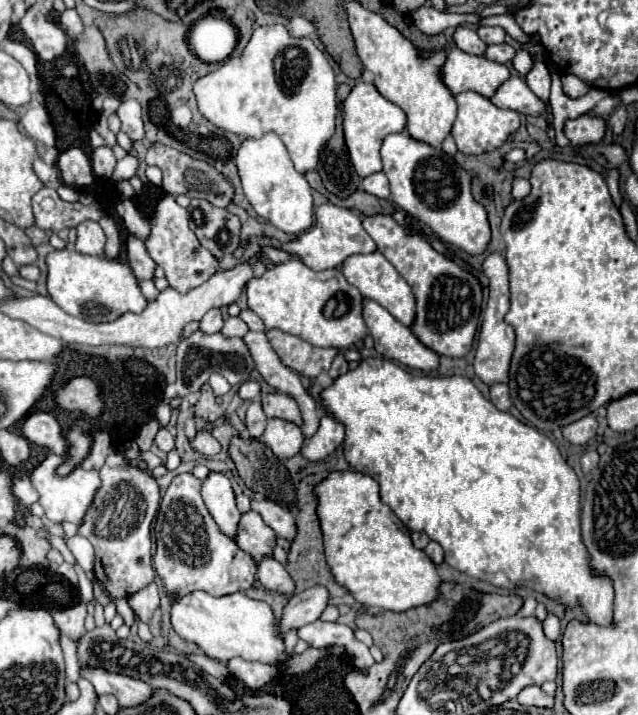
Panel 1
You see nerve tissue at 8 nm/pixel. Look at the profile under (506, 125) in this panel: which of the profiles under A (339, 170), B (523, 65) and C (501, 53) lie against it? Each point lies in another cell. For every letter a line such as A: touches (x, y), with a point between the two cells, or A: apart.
A: apart
B: apart
C: apart

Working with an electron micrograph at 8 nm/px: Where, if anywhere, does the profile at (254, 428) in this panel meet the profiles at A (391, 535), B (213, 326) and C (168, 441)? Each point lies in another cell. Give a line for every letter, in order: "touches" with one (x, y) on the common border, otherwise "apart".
A: apart
B: apart
C: apart

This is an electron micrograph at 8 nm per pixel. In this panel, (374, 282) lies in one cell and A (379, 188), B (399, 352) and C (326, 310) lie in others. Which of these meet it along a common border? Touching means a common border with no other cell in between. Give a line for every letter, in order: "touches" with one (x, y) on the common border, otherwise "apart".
A: apart
B: touches (388, 311)
C: touches (350, 283)

